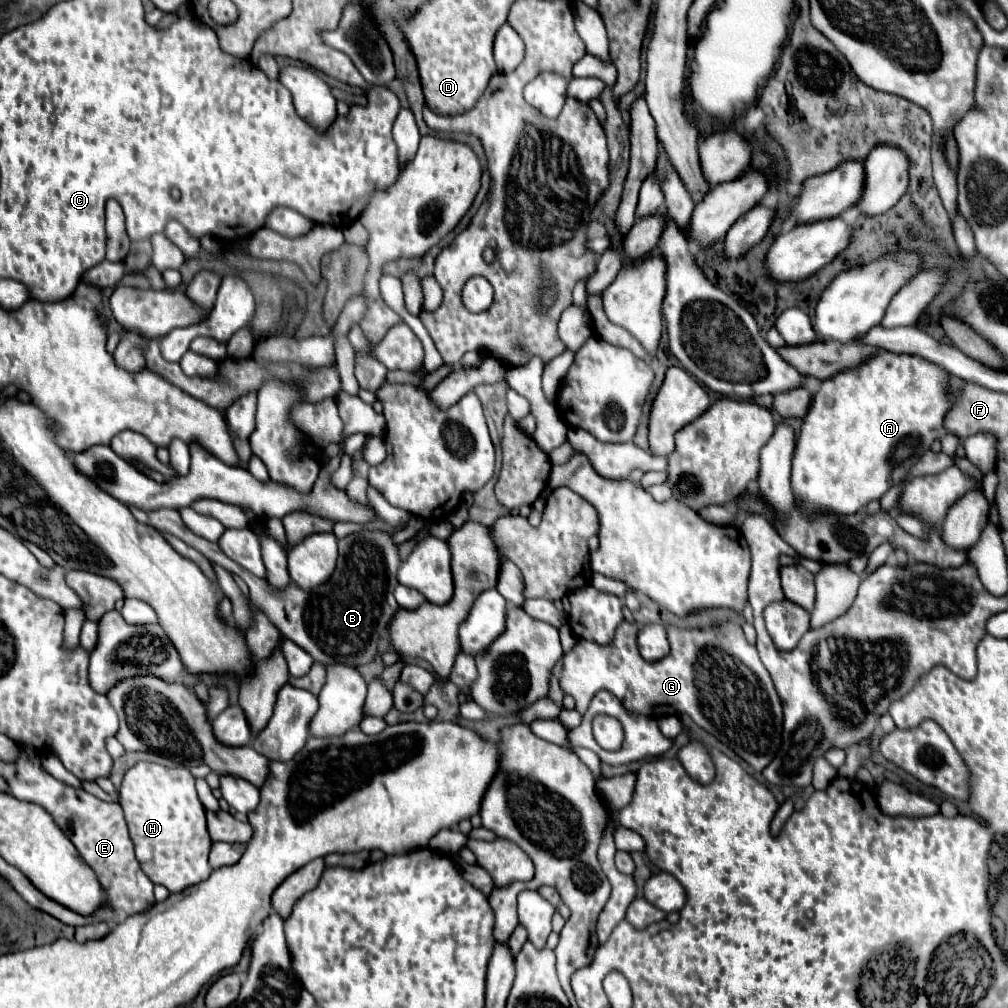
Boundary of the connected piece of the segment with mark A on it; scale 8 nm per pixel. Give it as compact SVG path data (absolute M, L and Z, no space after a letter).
M880 352L866 358L856 368L824 380L820 390L812 396L812 406L804 418L792 458L792 490L802 512L816 514L820 510L830 510L838 514L856 514L864 510L868 502L882 498L888 488L908 476L920 456L940 438L944 416L954 406L954 400L950 374L942 366L914 354Z

